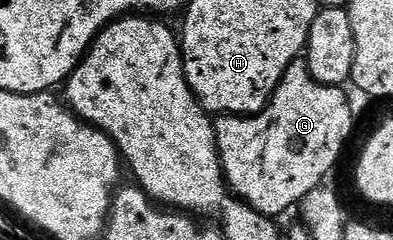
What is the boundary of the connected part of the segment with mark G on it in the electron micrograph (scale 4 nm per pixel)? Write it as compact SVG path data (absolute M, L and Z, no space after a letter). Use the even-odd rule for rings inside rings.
M300 57L292 65L288 65L288 73L284 73L284 77L280 81L280 85L276 89L276 93L271 97L268 106L258 115L220 115L217 116L214 124L214 132L218 138L218 156L222 159L222 171L226 174L226 181L229 190L233 192L242 202L247 203L252 209L256 209L262 215L271 217L279 217L285 213L289 207L297 208L304 197L308 197L308 193L312 193L312 189L323 186L327 182L326 174L333 169L338 163L338 158L342 155L342 150L346 147L346 142L350 139L350 134L354 131L354 111L350 108L350 99L345 95L342 87L333 87L332 85L324 85L320 81L316 81L312 77L312 73L308 69L305 58Z

